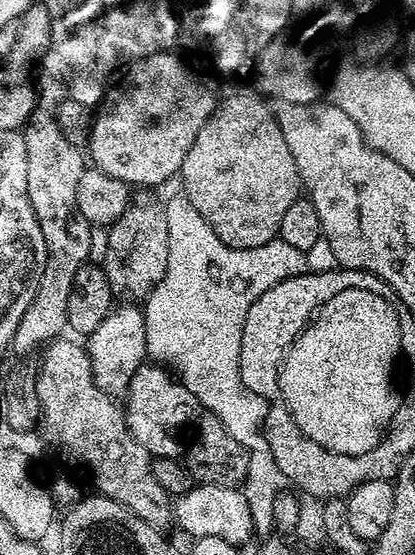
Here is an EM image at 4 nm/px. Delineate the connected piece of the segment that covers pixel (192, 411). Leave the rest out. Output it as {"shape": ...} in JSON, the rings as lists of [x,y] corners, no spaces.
{"shape":[[[143,364],[131,380],[127,401],[129,403],[123,406],[125,423],[135,440],[139,440],[154,458],[180,459],[187,449],[187,435],[199,417],[198,400],[185,383],[174,377],[164,365]]]}

